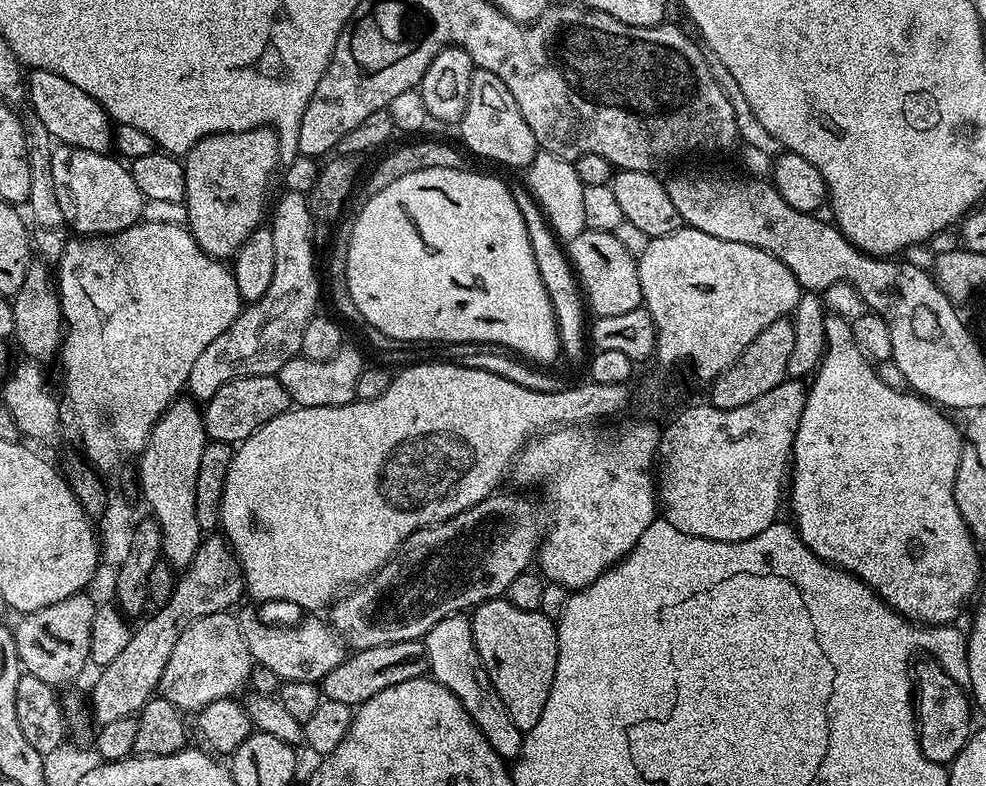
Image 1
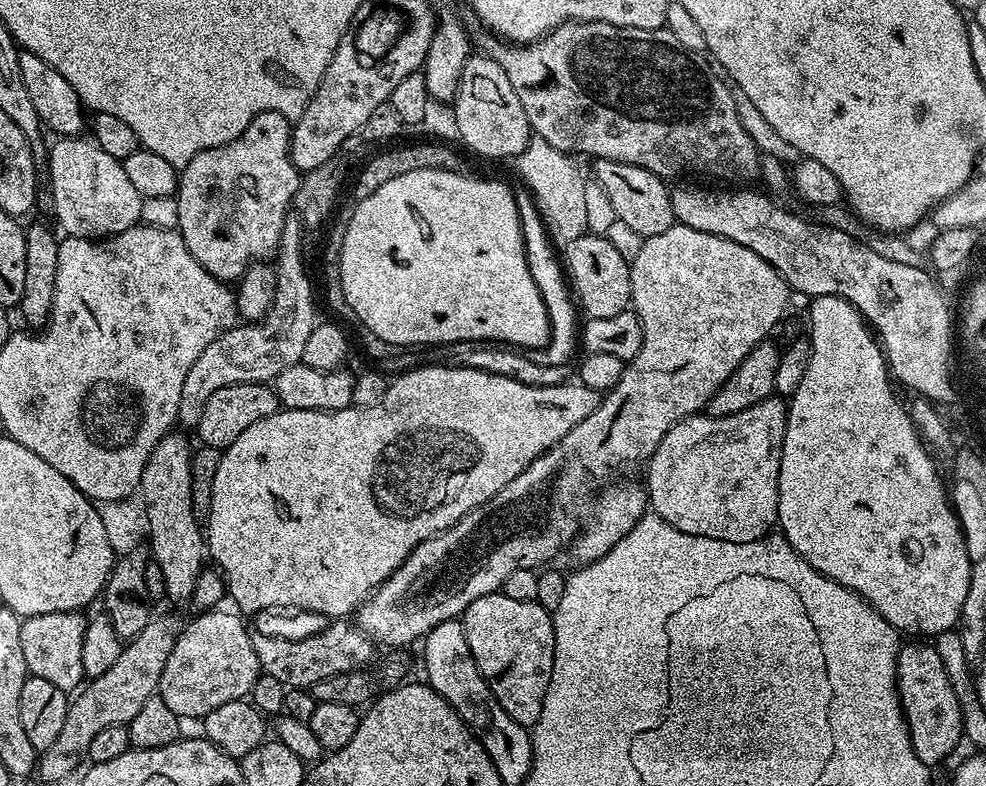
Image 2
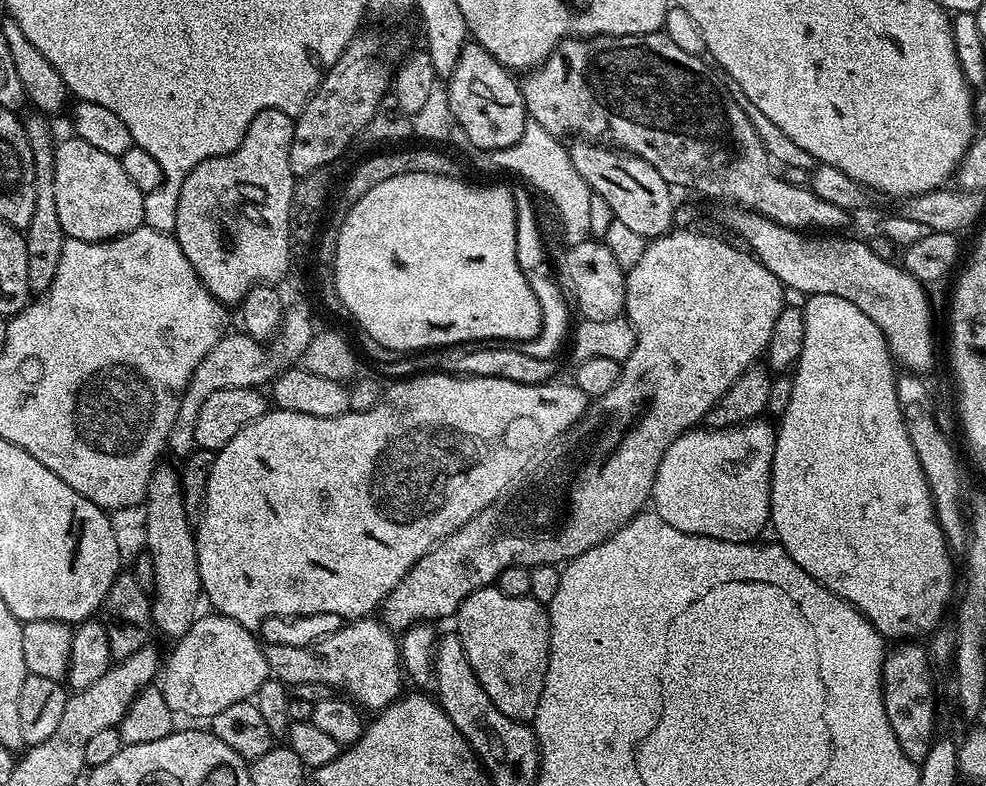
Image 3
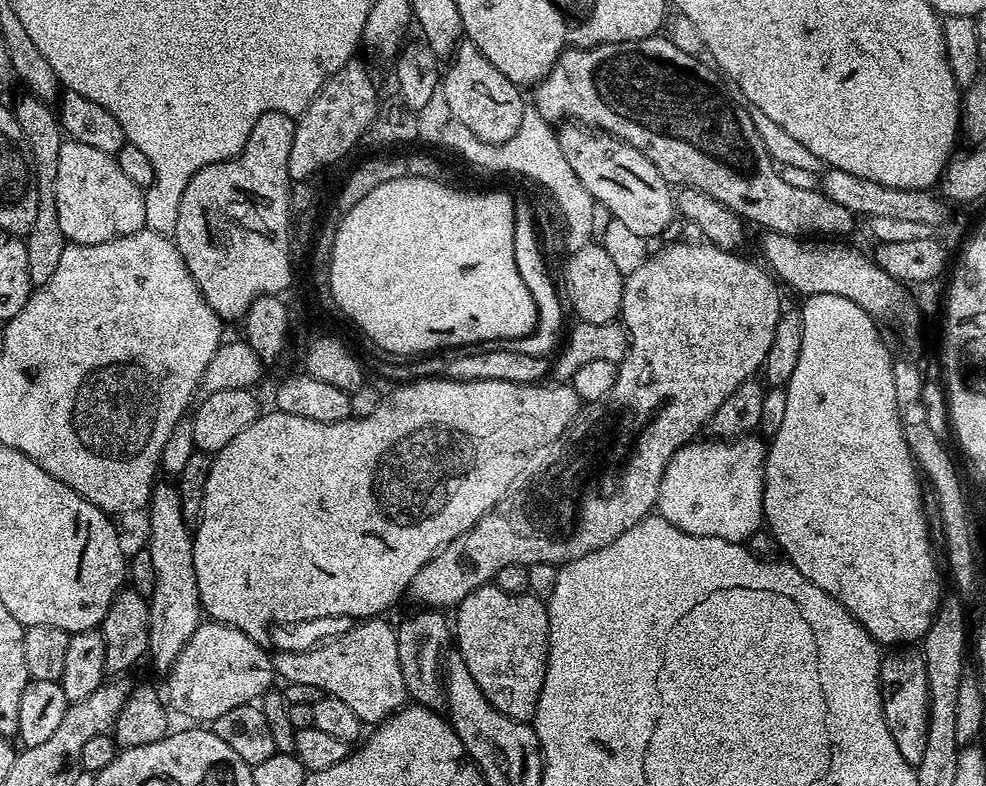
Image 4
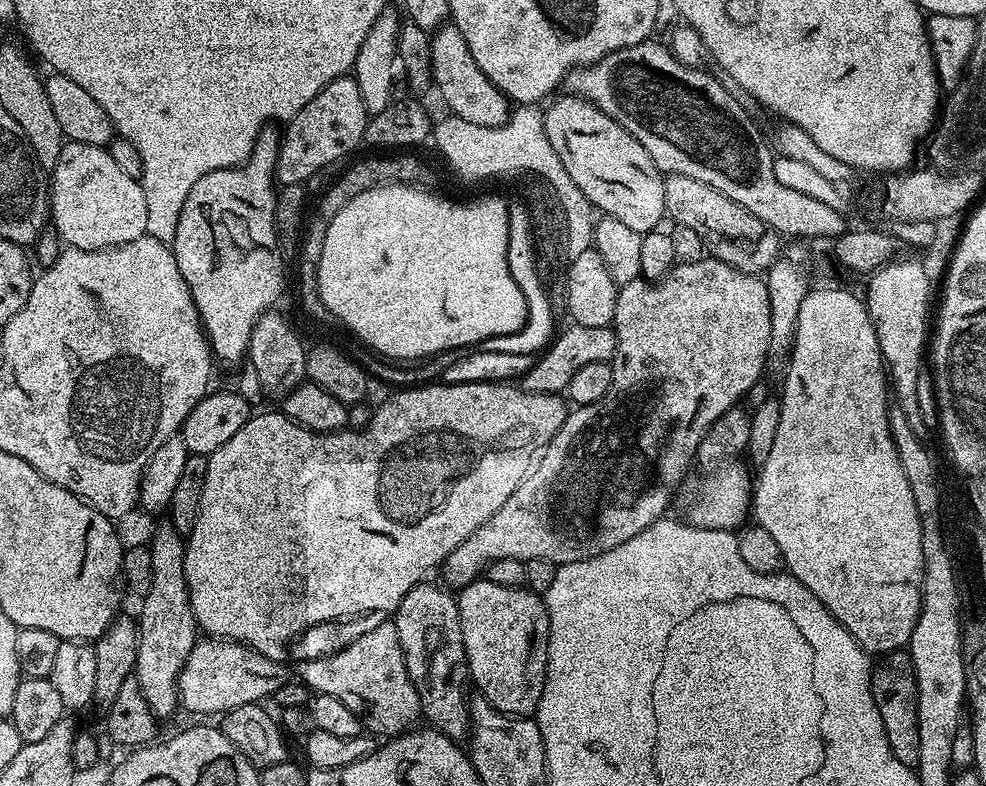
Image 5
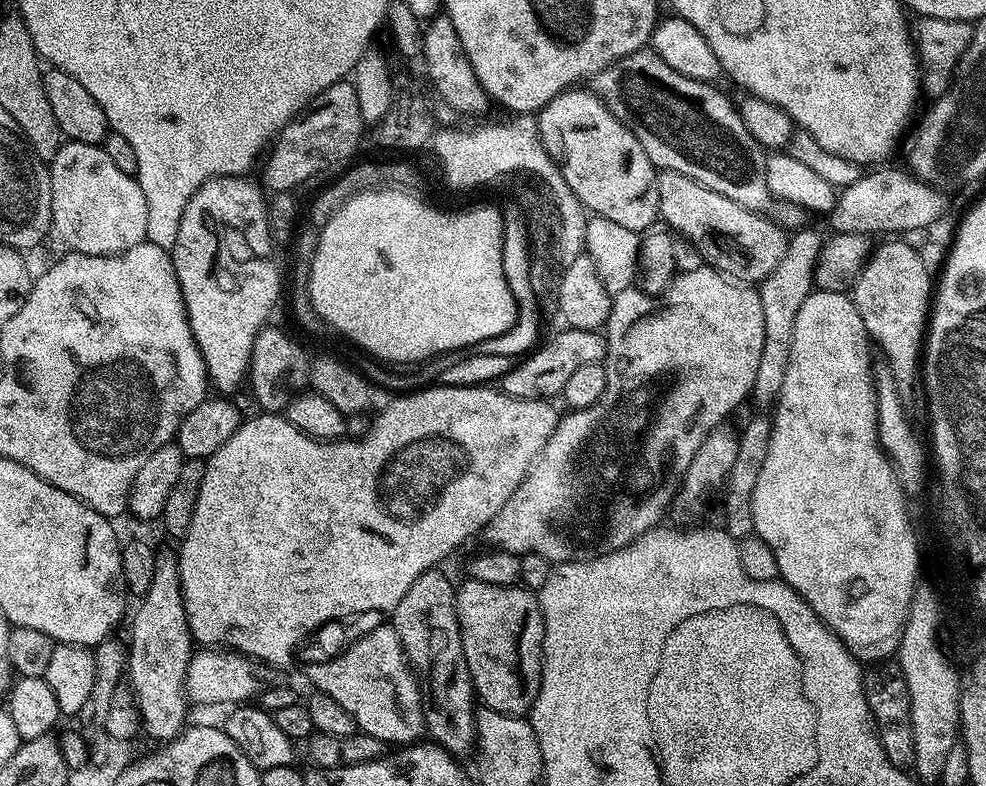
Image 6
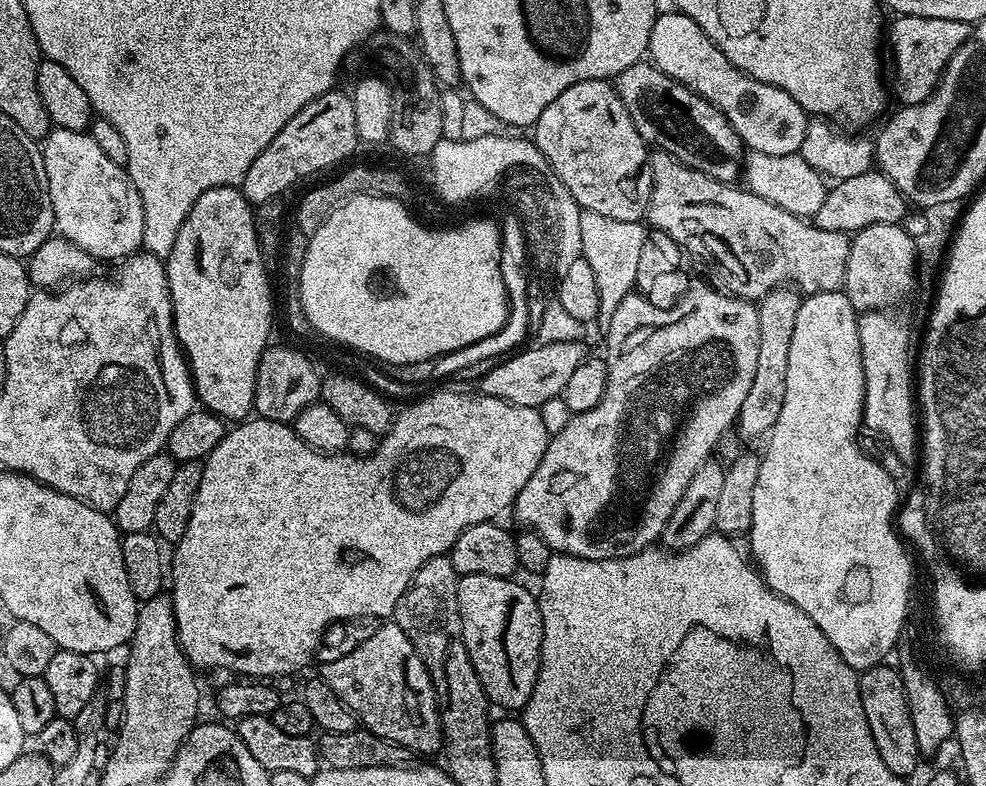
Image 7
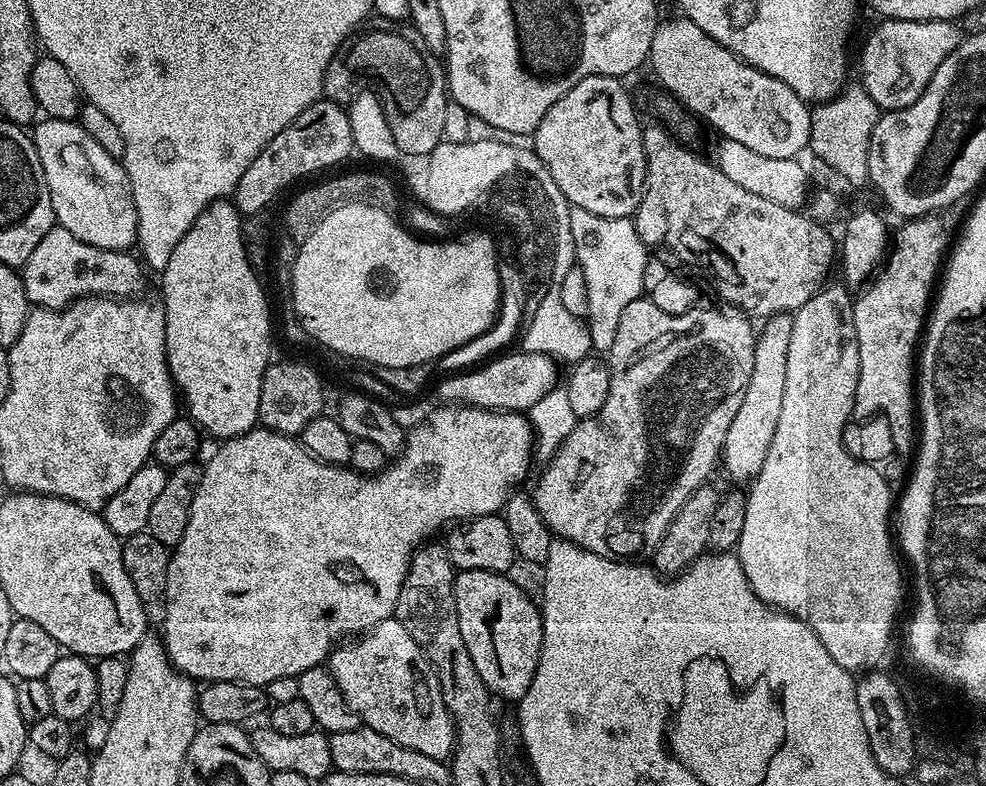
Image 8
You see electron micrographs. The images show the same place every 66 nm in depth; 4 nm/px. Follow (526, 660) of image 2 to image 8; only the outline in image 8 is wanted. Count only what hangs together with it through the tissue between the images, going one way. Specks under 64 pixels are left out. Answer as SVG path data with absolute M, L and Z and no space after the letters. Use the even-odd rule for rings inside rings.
M486 570L457 571L456 580L452 585L458 610L458 627L462 630L462 642L466 642L466 650L470 650L470 662L474 662L478 678L482 678L493 697L501 696L504 700L520 702L523 701L526 690L530 690L530 682L534 682L542 650L544 618L537 601L535 604L514 581L507 580L508 578L507 575Z

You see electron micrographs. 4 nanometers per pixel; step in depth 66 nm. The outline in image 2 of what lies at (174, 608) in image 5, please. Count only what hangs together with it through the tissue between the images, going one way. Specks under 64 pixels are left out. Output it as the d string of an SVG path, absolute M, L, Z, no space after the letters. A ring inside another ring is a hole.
M169 434L162 437L158 446L150 454L146 462L146 470L142 470L142 478L138 489L144 495L143 519L148 521L147 543L150 545L150 560L162 570L164 583L163 595L172 600L191 601L196 579L206 568L206 536L202 531L201 521L197 520L192 505L192 453L193 445L188 445L184 436Z

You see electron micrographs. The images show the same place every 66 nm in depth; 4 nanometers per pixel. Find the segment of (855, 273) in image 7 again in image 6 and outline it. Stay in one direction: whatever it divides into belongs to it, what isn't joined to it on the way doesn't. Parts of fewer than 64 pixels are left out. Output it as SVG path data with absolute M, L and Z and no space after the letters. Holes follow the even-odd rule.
M902 238L885 239L885 244L875 245L874 251L869 255L863 270L856 275L852 283L850 295L862 322L866 326L869 337L888 351L887 367L896 380L896 387L901 393L908 394L912 387L917 387L918 373L922 368L922 349L926 343L926 325L930 320L930 309L934 304L934 276L923 265L919 251L911 248Z

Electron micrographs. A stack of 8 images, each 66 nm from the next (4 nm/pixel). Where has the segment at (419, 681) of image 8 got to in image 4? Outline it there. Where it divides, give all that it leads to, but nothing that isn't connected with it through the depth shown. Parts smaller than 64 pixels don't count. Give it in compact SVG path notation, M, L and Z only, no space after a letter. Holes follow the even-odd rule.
M368 618L357 624L360 624L357 628L352 628L349 632L318 645L317 648L304 648L301 652L275 653L271 657L272 668L280 680L284 679L285 685L314 686L329 696L342 698L342 702L346 702L346 706L350 706L350 710L354 710L354 714L358 714L358 718L363 720L365 725L375 726L405 707L409 695L406 682L402 678L402 666L398 660L396 628L388 625L384 618Z

